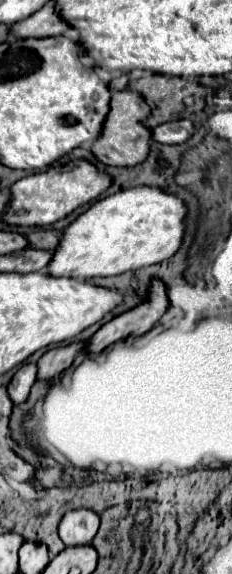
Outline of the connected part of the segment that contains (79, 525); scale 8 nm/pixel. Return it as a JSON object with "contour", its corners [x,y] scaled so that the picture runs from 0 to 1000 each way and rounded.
{"contour":[[[306,889],[254,913],[254,937],[280,951],[366,951],[427,920],[427,899],[392,889]]]}

